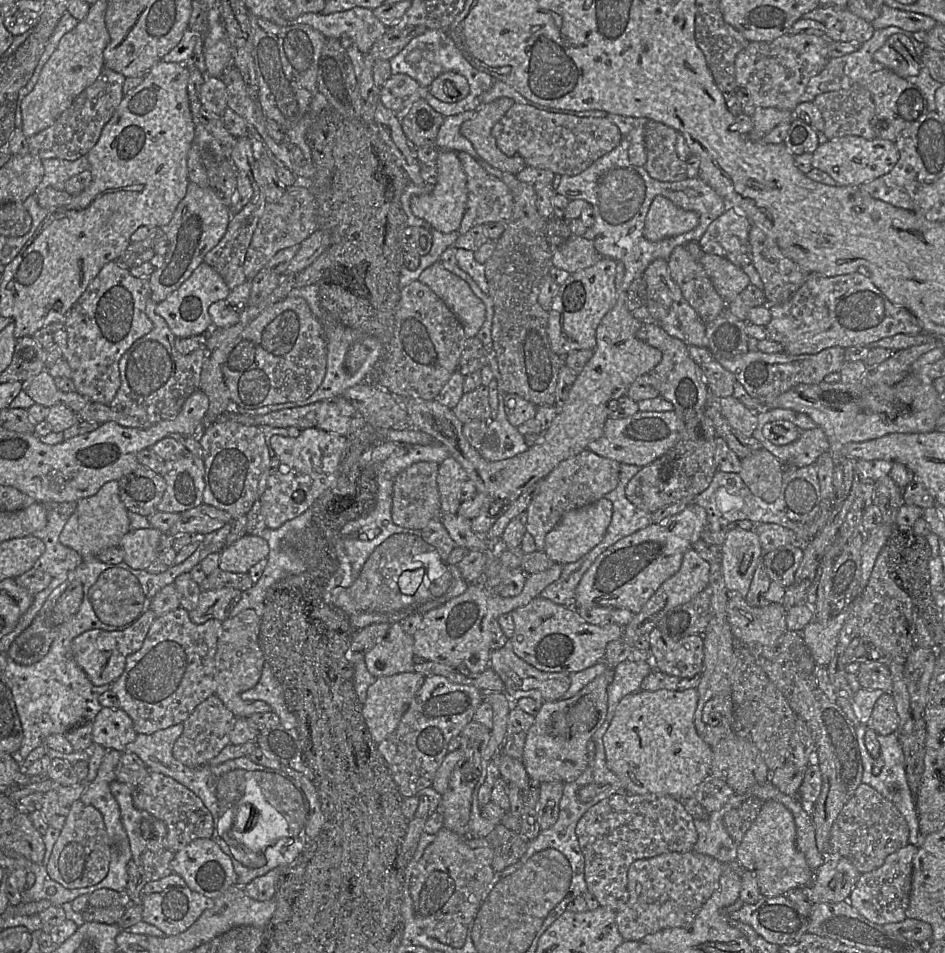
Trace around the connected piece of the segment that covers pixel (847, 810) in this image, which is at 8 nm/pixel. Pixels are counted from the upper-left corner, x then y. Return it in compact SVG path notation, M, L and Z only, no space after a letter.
M861 783L835 819L828 856L843 857L862 874L879 868L886 857L908 845L908 825L896 806L874 788Z

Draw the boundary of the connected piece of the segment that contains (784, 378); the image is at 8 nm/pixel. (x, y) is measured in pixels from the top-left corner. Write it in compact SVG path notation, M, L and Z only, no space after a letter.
M831 347L817 354L791 355L785 352L763 353L748 351L730 359L715 359L730 371L747 393L761 405L769 404L780 394L797 384L818 384L830 373L839 372L845 364L845 348Z

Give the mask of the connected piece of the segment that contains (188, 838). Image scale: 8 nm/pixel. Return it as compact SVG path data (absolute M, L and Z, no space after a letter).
M119 763L115 775L116 780L130 789L135 808L165 823L167 827L166 849L176 853L196 839L212 838L213 816L203 801L186 786L148 767L129 769Z

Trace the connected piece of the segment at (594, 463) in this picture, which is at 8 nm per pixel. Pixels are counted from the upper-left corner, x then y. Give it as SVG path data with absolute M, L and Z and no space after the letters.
M588 449L561 461L540 483L538 494L526 509L526 532L533 536L536 551L545 551L546 535L569 510L589 505L614 490L619 483L621 463Z

